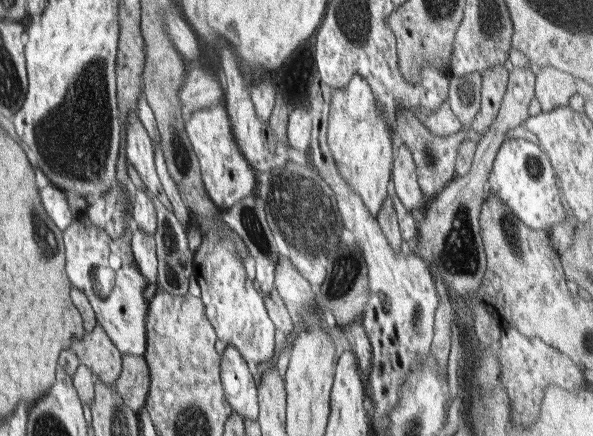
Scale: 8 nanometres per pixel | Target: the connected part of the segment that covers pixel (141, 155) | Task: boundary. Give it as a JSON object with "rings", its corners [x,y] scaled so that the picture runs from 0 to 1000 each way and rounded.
{"rings":[[[219,259],[212,275],[216,275],[212,282],[212,356],[216,369],[223,374],[223,383],[229,388],[250,438],[266,461],[272,461],[277,475],[290,479],[290,466],[287,466],[273,429],[261,385],[260,337],[250,300],[243,296],[231,259]]]}

